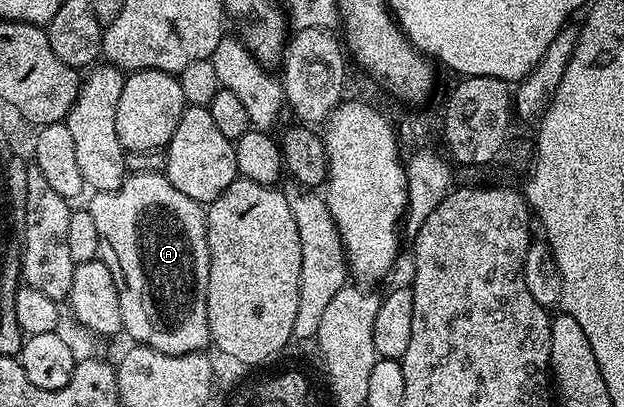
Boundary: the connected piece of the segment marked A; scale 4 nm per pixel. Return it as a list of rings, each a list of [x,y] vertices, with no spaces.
[[[138,172],[129,175],[117,192],[98,192],[86,204],[87,211],[94,218],[94,227],[98,229],[100,243],[99,259],[114,274],[114,282],[118,290],[118,306],[122,310],[123,331],[133,336],[137,345],[152,348],[167,356],[185,356],[191,352],[207,349],[210,344],[208,334],[208,218],[205,205],[199,204],[194,198],[186,198],[182,190],[178,190],[168,181],[167,175],[159,172]]]

